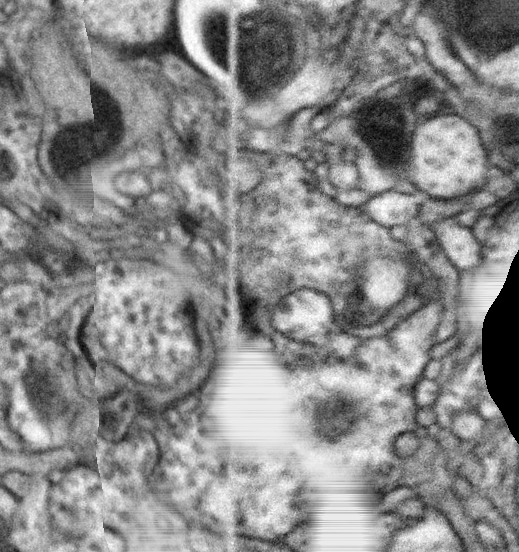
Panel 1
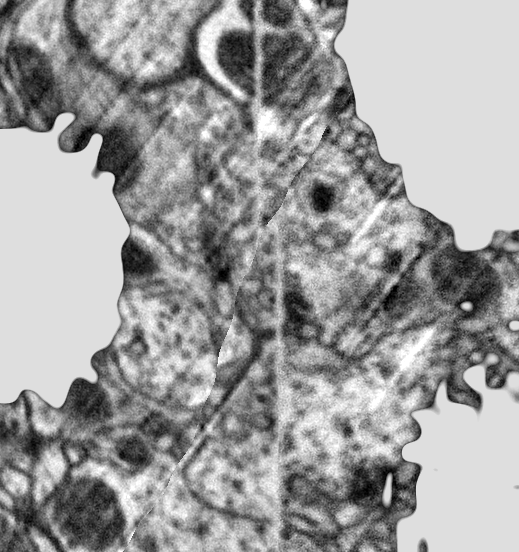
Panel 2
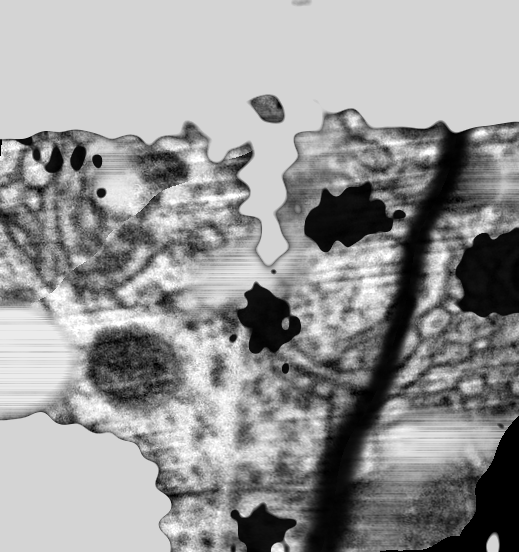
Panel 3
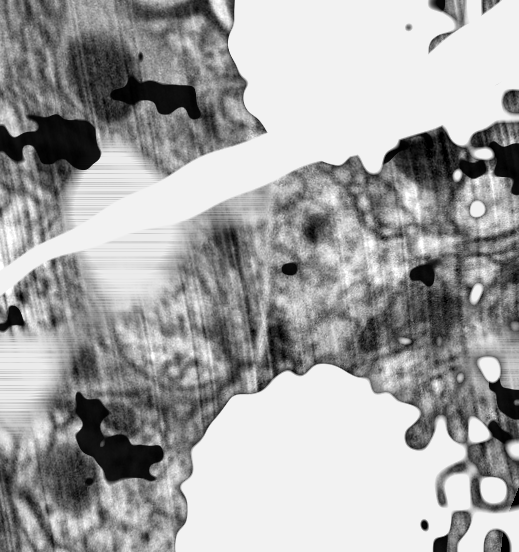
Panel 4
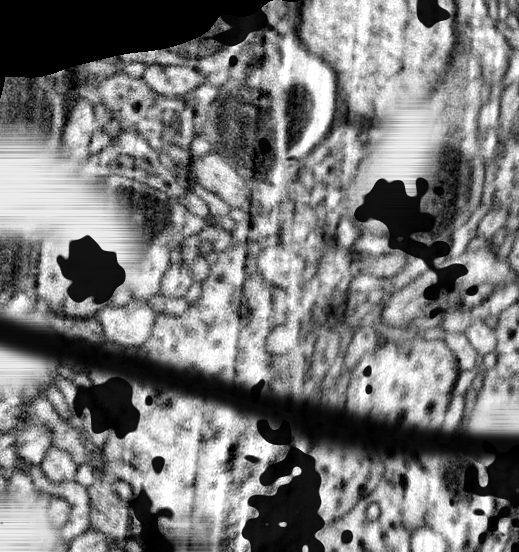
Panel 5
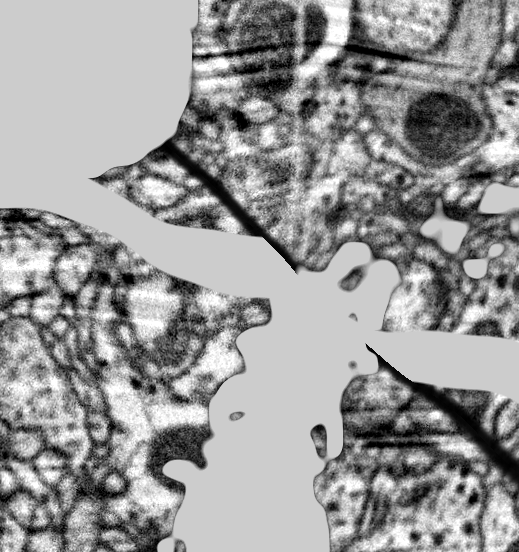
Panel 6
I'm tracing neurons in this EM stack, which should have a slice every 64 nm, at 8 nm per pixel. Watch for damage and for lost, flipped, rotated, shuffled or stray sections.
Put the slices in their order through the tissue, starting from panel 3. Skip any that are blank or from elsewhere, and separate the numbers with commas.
3, 6, 1, 5, 4, 2

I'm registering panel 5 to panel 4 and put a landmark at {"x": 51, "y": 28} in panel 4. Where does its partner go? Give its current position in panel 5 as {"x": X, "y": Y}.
{"x": 488, "y": 144}

